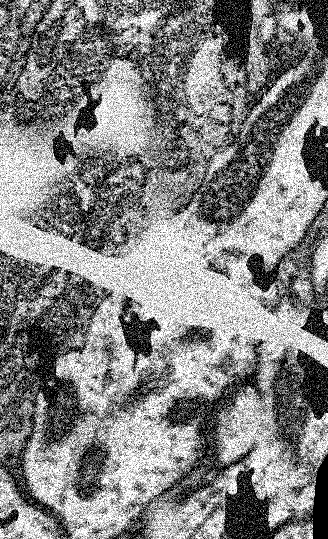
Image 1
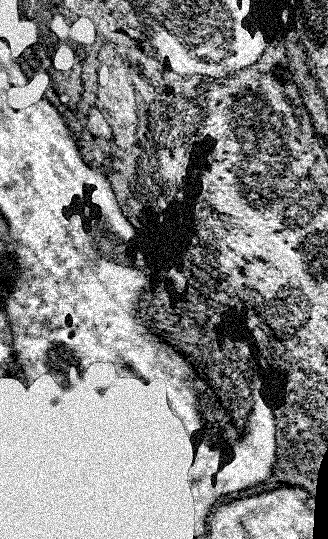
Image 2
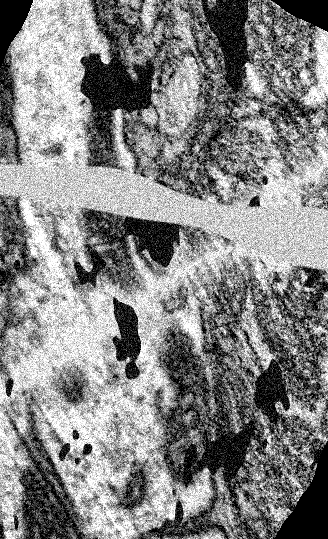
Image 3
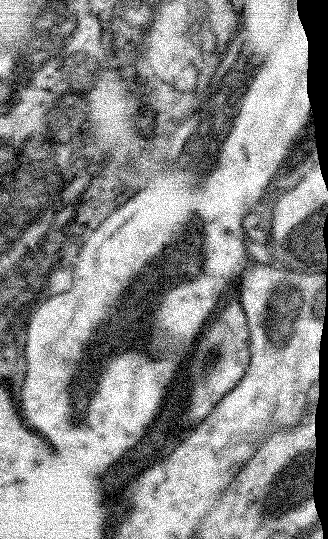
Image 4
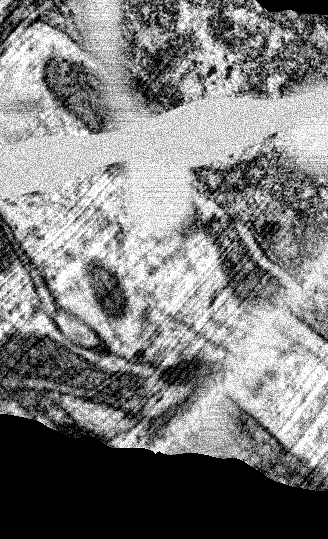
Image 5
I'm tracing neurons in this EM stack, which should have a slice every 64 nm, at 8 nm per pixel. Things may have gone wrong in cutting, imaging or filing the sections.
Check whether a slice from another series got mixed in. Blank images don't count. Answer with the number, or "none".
none

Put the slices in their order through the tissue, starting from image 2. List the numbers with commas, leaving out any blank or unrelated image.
2, 5, 3, 1, 4

